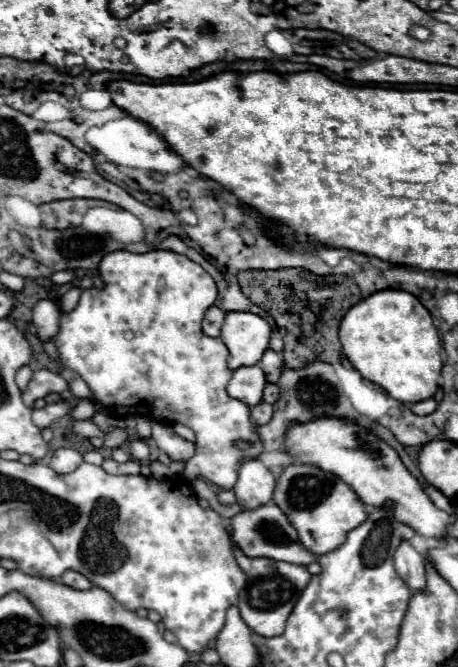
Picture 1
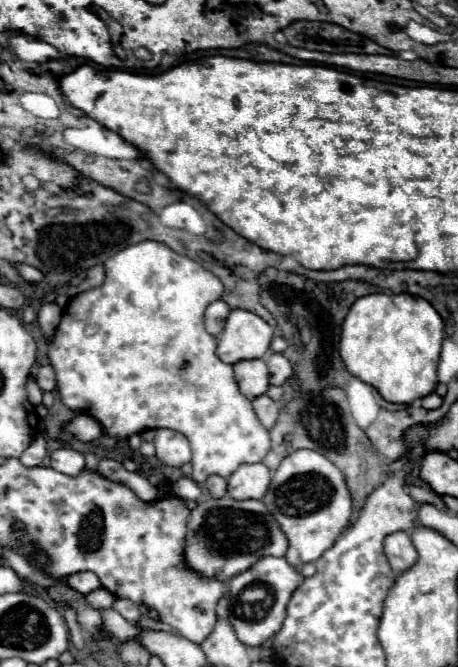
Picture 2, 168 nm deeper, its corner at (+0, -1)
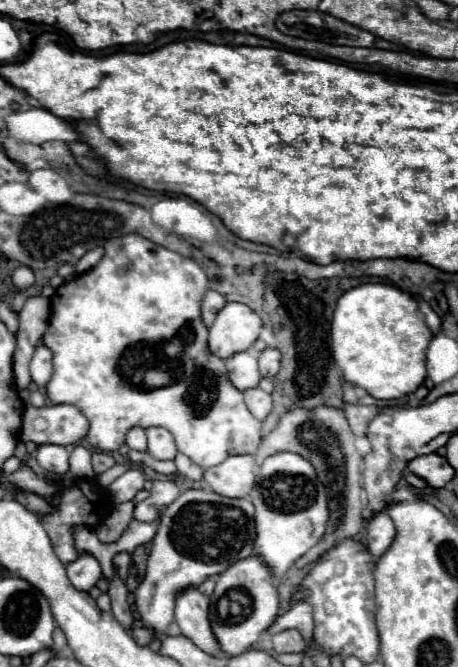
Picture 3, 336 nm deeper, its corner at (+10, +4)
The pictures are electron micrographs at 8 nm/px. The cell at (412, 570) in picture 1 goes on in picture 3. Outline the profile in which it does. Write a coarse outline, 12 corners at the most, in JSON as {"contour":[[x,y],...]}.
{"contour":[[386,511],[366,525],[368,551],[382,555],[394,539],[394,523]]}

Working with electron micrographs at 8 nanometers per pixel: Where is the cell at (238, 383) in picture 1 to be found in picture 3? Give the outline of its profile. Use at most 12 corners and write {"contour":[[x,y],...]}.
{"contour":[[242,351],[226,359],[238,391],[258,387],[258,357]]}

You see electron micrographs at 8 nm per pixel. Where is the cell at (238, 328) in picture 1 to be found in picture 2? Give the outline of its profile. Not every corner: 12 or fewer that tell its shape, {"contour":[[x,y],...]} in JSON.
{"contour":[[232,310],[216,354],[226,364],[264,358],[274,328]]}

